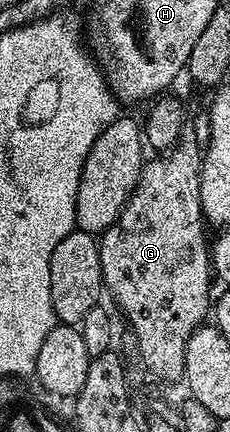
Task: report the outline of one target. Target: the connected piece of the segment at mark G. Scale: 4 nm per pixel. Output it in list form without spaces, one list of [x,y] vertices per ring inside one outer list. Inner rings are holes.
[[[187,121],[182,126],[180,137],[176,145],[172,145],[169,151],[163,151],[153,156],[154,160],[143,162],[142,172],[134,186],[134,192],[128,197],[124,209],[120,213],[117,223],[108,230],[103,231],[98,239],[98,252],[100,253],[100,269],[102,270],[102,282],[108,295],[118,302],[120,310],[126,314],[130,327],[134,330],[134,339],[138,342],[137,354],[151,376],[162,379],[174,379],[183,374],[186,369],[186,350],[192,333],[196,333],[198,327],[207,322],[212,311],[212,294],[210,295],[210,279],[212,283],[212,268],[210,266],[210,243],[208,235],[206,239],[206,227],[202,213],[202,198],[200,197],[200,181],[202,180],[202,157],[204,154],[203,144],[198,144],[198,131],[193,127],[193,122]]]

